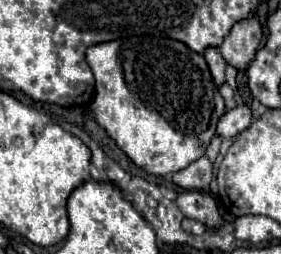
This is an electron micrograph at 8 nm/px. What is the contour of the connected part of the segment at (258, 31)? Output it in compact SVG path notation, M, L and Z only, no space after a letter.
M257 18L241 20L227 34L219 50L227 64L231 64L237 70L247 70L255 58L255 52L259 50L261 38L263 38L263 28Z

